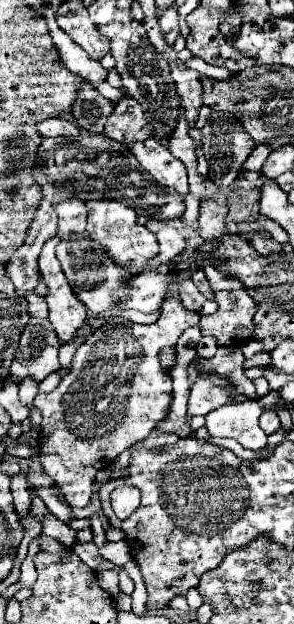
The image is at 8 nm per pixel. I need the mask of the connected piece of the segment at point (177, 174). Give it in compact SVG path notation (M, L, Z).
M147 138L141 142L127 144L127 150L137 158L137 162L161 184L171 186L177 194L185 196L189 192L187 172L183 162L179 162L163 144L155 138Z

